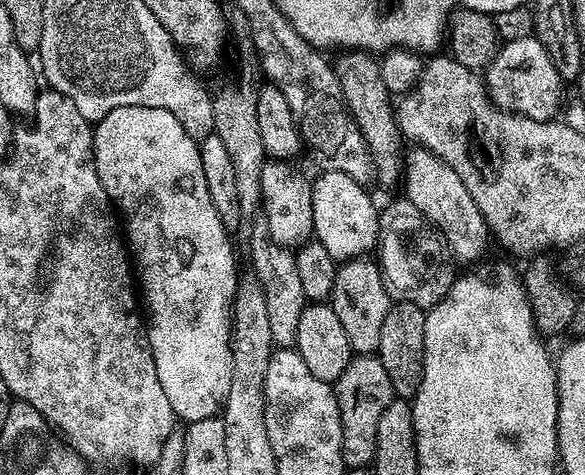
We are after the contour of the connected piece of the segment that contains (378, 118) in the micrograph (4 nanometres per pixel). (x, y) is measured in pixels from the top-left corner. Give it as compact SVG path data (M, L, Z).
M342 50L333 57L336 82L340 82L340 94L352 114L358 129L366 139L366 145L374 153L374 164L379 177L386 180L399 179L400 160L390 156L394 152L394 136L399 135L396 110L392 105L392 94L380 78L379 57L361 50Z

